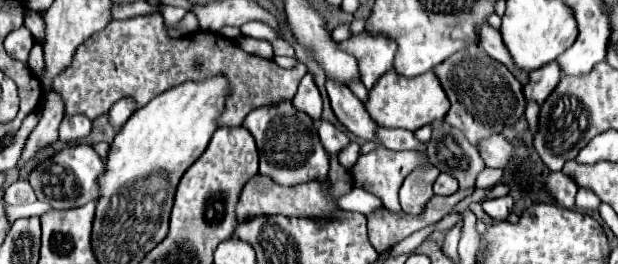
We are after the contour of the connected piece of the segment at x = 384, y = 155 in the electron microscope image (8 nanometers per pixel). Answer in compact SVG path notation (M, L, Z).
M378 146L376 150L372 150L368 154L362 154L358 158L358 162L354 164L354 168L350 170L350 174L352 174L354 186L358 186L362 190L368 190L370 194L376 194L388 210L400 210L398 188L404 182L404 178L412 170L416 170L416 166L430 166L428 156L420 154L420 152L394 152L394 150L388 150L384 146Z

